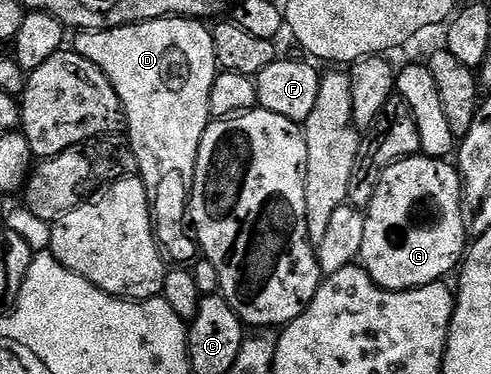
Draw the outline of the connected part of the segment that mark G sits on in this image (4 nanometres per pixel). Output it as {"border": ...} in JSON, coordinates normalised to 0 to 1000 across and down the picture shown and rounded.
{"border":[[[841,417],[794,439],[774,468],[774,489],[741,583],[743,620],[729,701],[772,765],[788,775],[841,775],[910,746],[910,733],[939,709],[957,647],[945,492],[937,481],[935,452],[902,422]]]}

